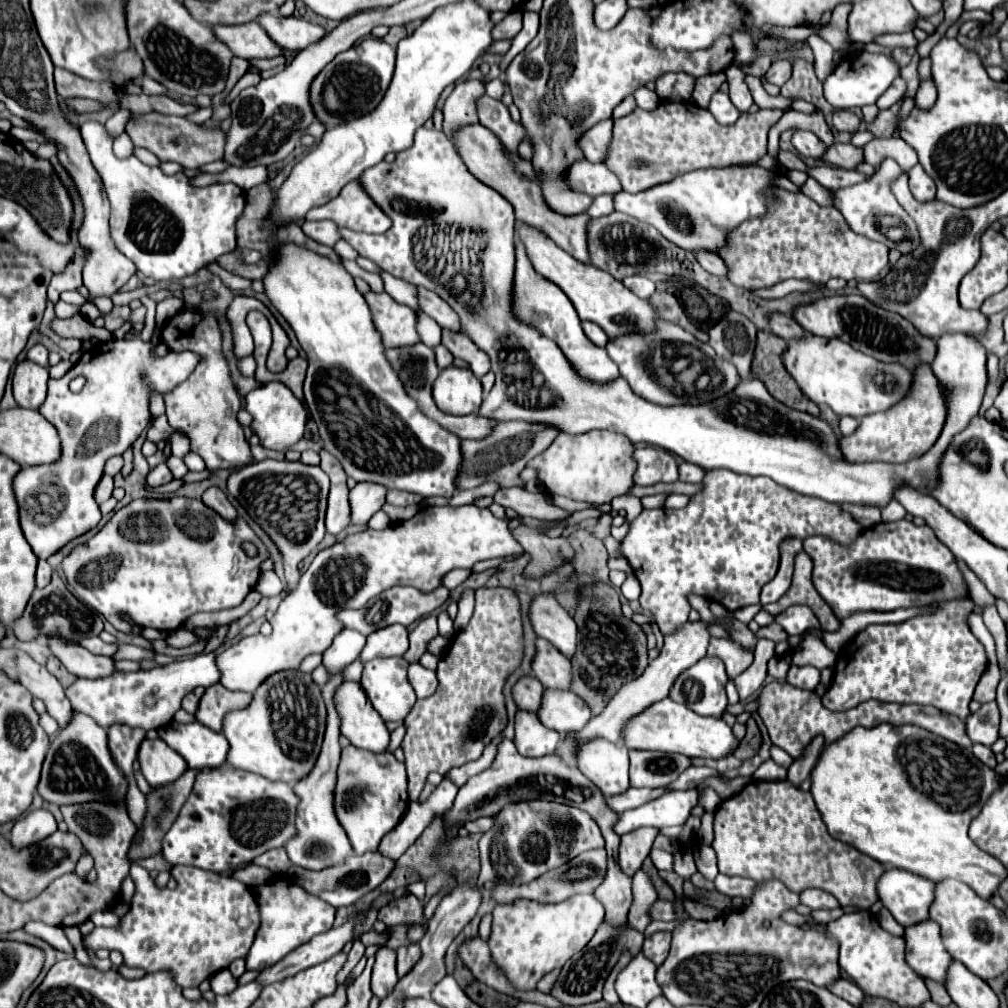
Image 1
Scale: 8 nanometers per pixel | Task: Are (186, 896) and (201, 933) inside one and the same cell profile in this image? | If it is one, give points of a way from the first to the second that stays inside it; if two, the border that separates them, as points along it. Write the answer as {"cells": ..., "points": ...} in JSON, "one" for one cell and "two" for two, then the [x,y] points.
{"cells":"one","points":[[190,921]]}

